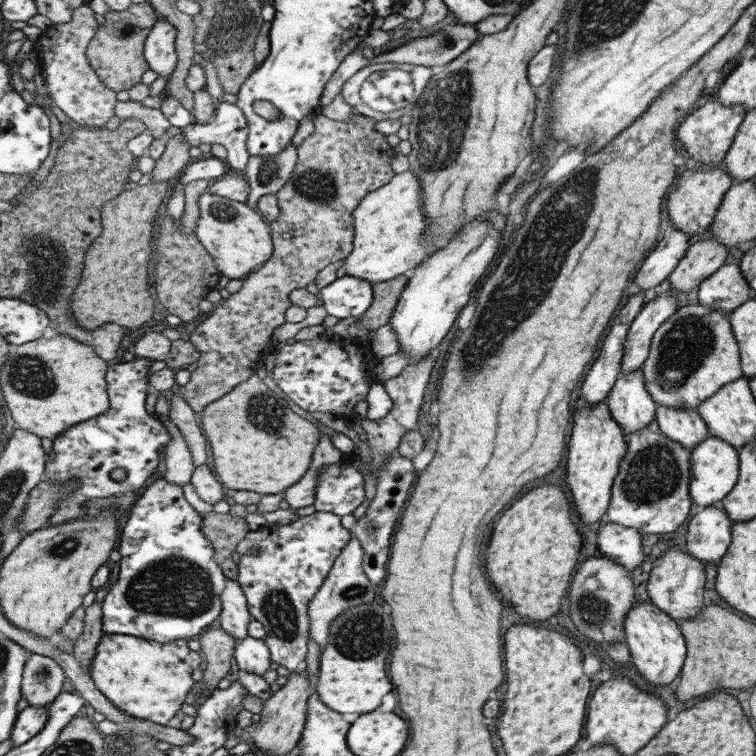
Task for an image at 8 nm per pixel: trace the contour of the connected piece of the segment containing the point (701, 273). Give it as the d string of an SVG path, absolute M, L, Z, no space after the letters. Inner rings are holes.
M711 239L694 242L667 280L672 290L682 295L715 273L725 262L729 249Z

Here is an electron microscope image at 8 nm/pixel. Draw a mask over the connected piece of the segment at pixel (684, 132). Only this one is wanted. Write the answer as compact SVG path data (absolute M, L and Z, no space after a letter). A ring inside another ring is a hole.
M709 101L689 113L674 132L678 148L681 148L691 162L720 164L729 145L737 132L737 127L744 120L745 110L740 104L723 106L718 101Z

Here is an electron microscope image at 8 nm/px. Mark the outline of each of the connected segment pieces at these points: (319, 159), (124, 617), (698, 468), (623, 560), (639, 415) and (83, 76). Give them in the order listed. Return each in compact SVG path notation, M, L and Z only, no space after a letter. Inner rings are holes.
M318 111L312 117L312 123L313 132L296 146L296 163L291 176L274 194L279 214L275 220L268 222L272 241L271 257L261 267L251 271L243 280L241 289L230 294L217 308L212 308L205 320L188 334L189 342L199 352L199 358L189 382L179 387L178 393L193 412L201 413L205 406L221 398L237 384L245 382L261 366L274 348L270 340L271 333L285 322L285 310L292 306L289 292L306 287L327 265L349 255L354 234L353 209L368 192L378 189L394 175L389 167L389 158L394 151L385 142L385 136L375 129L374 119L353 112L349 122L335 121Z
M164 478L155 479L140 495L140 497L129 506L126 516L123 518L122 525L118 530L118 542L116 545L117 552L120 554L119 571L117 580L109 588L107 594L100 603L101 611L101 630L103 633L117 633L136 636L137 638L144 638L147 640L154 640L158 643L167 643L177 639L189 638L195 636L199 632L203 632L205 628L209 628L209 624L215 624L216 618L219 616L221 610L221 603L219 602L221 591L224 587L224 574L214 561L213 547L201 530L201 518L198 513L185 501L181 487L173 483L168 483Z
M708 435L690 450L688 495L695 506L719 503L733 488L738 477L738 451L720 438Z
M602 521L596 532L596 555L620 564L632 571L643 560L641 551L641 533L634 528Z
M640 369L620 375L603 401L611 418L625 436L653 425L657 404L644 389L643 373Z
M81 5L72 12L69 22L51 24L42 31L32 48L45 77L48 97L74 126L103 127L114 115L113 107L117 102L116 92L98 79L84 53L98 27L93 14L87 5Z

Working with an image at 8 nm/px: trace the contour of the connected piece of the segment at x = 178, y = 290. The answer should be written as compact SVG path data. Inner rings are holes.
M195 179L188 182L183 189L184 207L181 215L181 226L183 229L175 229L175 225L166 211L165 217L159 221L159 234L154 242L156 248L156 262L154 265L153 286L157 300L167 314L175 315L181 322L191 322L199 316L198 303L206 298L206 294L215 290L221 275L209 254L201 247L195 237L195 225L198 217L197 197L206 192L206 188L213 184L214 179Z

